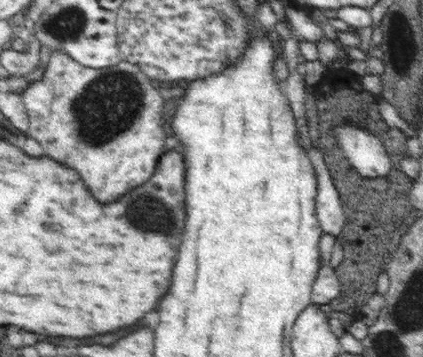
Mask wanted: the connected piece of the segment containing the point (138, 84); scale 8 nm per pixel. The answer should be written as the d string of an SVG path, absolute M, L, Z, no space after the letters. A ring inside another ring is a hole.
M52 51L41 80L31 83L21 95L31 121L29 124L29 132L26 136L36 139L40 145L42 145L43 152L48 157L56 161L61 161L62 166L69 166L70 170L75 170L84 181L84 184L86 184L86 188L90 191L91 196L102 204L110 204L110 202L114 202L116 198L120 198L120 196L124 196L126 192L130 192L132 188L136 188L136 186L140 186L140 184L144 184L144 182L148 181L155 171L162 153L167 150L164 142L166 132L162 127L164 126L164 98L158 93L158 86L152 83L151 80L140 71L138 66L128 61L122 60L116 66L105 69L91 69L74 61L74 59L68 57L64 51Z

